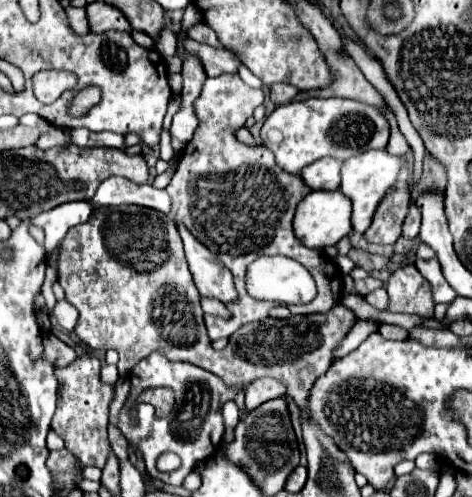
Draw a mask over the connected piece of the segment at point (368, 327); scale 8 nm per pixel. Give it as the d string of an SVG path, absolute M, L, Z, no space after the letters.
M359 319L355 323L355 327L349 331L349 335L343 339L343 343L337 347L335 357L343 357L345 353L351 353L371 331L377 331L377 327L379 327L379 323L375 323L375 321L363 321L363 319Z

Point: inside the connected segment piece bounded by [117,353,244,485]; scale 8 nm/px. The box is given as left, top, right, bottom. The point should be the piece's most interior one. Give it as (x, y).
(194, 429)

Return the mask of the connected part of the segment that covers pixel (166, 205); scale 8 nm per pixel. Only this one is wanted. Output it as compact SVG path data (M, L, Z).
M107 177L99 185L93 197L93 203L95 207L111 207L111 205L123 205L123 203L141 205L161 213L169 213L171 209L171 201L165 189L155 189L149 183L139 185L123 177Z

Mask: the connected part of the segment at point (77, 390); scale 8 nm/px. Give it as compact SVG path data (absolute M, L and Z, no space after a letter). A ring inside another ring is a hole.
M81 355L71 365L57 371L57 411L51 421L51 429L59 433L65 441L65 447L75 453L81 465L95 465L99 469L105 467L111 443L107 439L107 421L109 421L109 405L115 397L115 387L107 385L99 377L101 363L97 357Z

